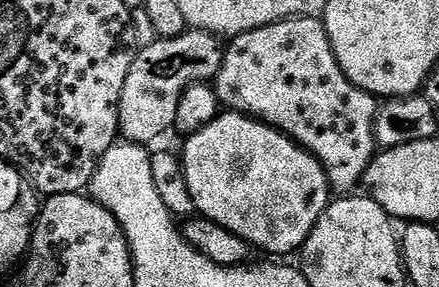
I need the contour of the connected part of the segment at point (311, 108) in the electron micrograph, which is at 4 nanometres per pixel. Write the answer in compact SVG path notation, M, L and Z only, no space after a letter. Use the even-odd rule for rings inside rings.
M296 16L294 19L277 21L234 37L226 45L223 65L215 75L213 87L224 109L263 121L278 132L290 136L299 147L306 148L311 155L316 156L319 165L325 170L328 184L336 193L347 194L362 185L365 170L371 165L371 159L377 151L377 100L353 82L349 82L333 54L329 34L322 19Z

